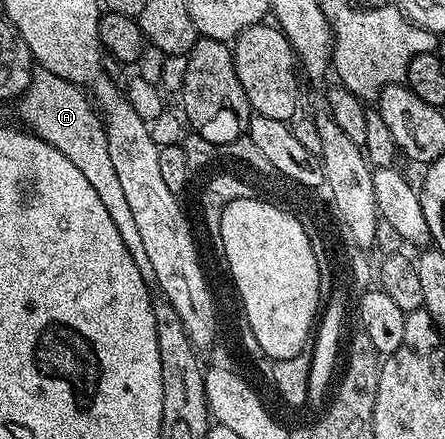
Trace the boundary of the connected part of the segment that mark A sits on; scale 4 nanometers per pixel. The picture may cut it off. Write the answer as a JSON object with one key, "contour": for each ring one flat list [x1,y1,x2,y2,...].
{"contour":[[35,69,30,78,30,84,19,99,20,114,25,124,34,134,50,145,56,147,66,158,71,159,79,167,84,178,91,183,92,188,100,197,100,202,107,207,128,254,132,255,132,262,145,284,152,289,157,287,156,274,153,273,152,262,145,252,145,245,138,233,136,221,133,219,132,210,125,200,124,190,117,179,116,170,113,169,112,158,108,153,108,140,105,121,93,106,87,93,77,84,70,83,51,71]]}

